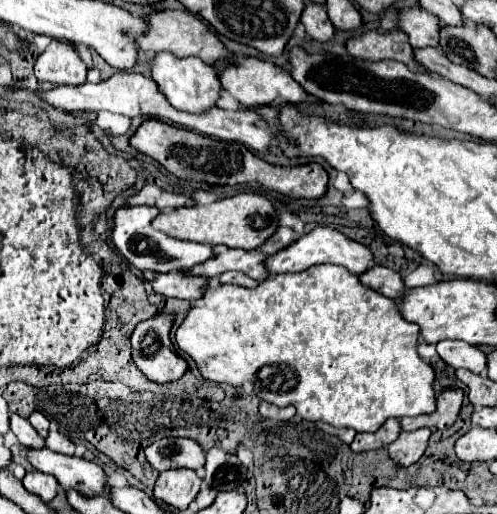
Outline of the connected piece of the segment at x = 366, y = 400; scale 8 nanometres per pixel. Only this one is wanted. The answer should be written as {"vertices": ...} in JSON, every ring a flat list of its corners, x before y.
{"vertices":[[313,265,299,273,281,273,273,279,261,281,255,289,243,289,239,285,221,285,217,291,211,293,211,289,203,291,203,297,197,305,191,305,187,311,183,323,175,331,175,343,181,351,185,351,195,363,203,379,215,381,215,383,227,383,231,387,241,387,245,383,253,385,253,391,259,399,273,403,277,407,293,405,297,409,297,415,301,415,305,421,323,421,333,427,351,427,355,431,377,431,385,419,389,417,405,417,405,415,423,415,435,411,435,393,433,393,433,367,419,359,417,355,417,343,419,343,419,327,415,323,405,321,399,317,397,305,393,299,387,299,379,295,377,291,365,287,359,283,357,275,349,273,343,267,337,265]]}

